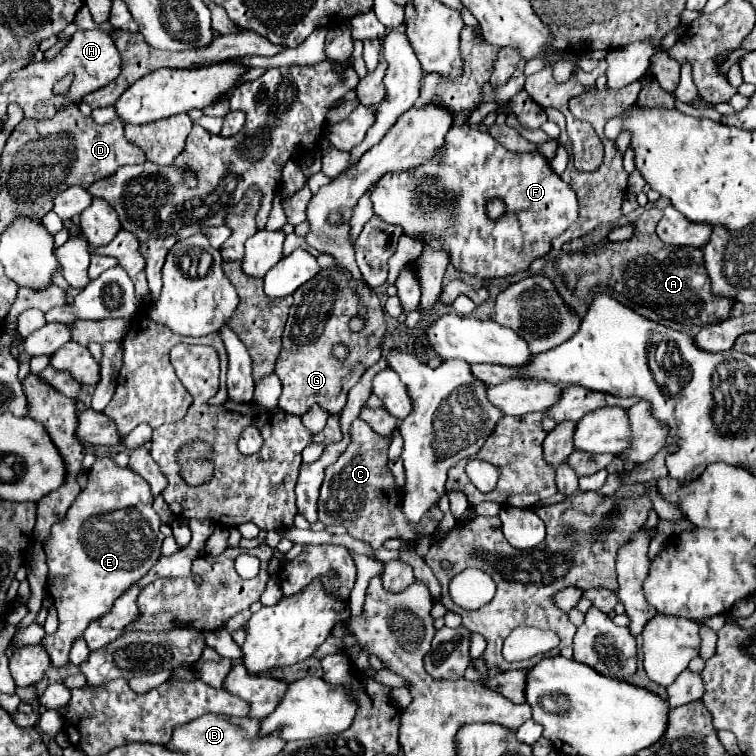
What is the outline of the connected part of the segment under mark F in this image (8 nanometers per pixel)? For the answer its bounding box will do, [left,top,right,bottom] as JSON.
[373,125,579,279]

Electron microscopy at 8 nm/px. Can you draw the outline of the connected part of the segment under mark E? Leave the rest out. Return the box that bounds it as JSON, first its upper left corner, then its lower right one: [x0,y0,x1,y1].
[41,457,163,669]

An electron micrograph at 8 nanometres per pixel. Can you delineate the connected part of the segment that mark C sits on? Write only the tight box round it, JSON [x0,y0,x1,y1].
[319,419,443,549]

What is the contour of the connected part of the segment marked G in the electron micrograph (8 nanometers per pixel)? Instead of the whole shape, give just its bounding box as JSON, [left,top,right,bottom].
[275,269,385,415]

